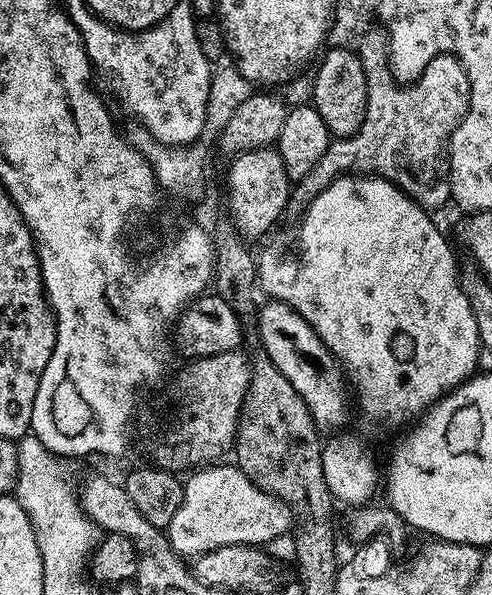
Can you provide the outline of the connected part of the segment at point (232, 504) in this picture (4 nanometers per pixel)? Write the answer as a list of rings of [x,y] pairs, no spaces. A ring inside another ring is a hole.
[[[210,464],[195,469],[185,479],[184,500],[180,508],[176,508],[176,516],[172,516],[168,527],[170,546],[178,554],[197,556],[228,544],[262,548],[267,545],[265,542],[274,542],[291,533],[292,510],[289,506],[262,491],[237,465],[222,465]]]

